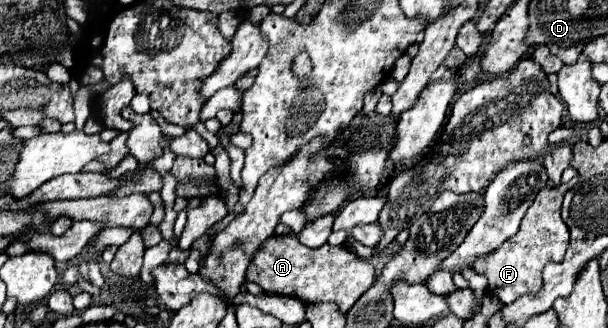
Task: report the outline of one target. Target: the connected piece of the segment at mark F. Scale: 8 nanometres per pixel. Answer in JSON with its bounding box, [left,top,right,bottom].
[474,175,578,305]

